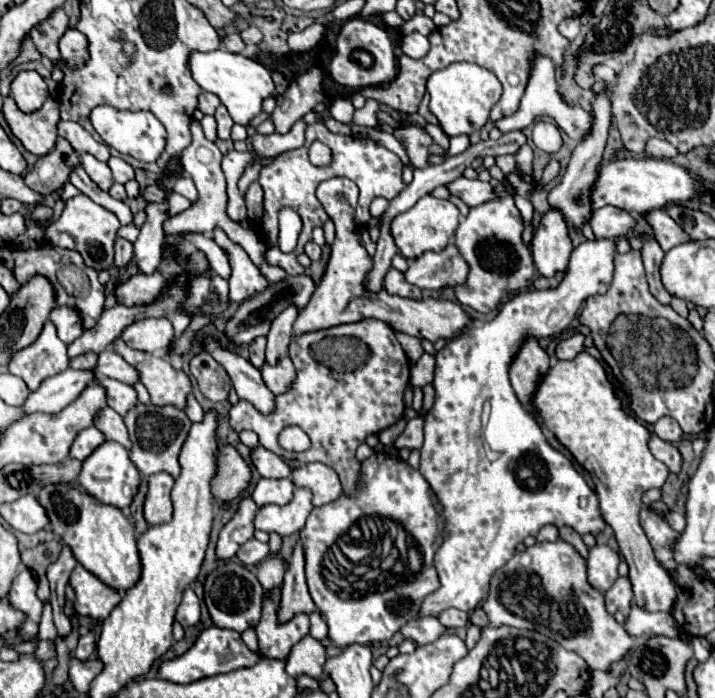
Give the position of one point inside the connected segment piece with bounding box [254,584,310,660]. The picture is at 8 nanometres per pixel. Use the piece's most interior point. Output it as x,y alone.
275,638

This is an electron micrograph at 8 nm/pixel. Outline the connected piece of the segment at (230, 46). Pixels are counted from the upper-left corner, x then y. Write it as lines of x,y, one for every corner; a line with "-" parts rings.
228,34
228,36
224,36
222,44
224,44
224,48
226,48
228,52
242,52
242,50
246,48
246,44
242,42
242,38
240,38
238,34

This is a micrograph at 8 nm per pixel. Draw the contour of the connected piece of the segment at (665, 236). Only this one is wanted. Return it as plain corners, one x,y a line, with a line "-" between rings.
650,210
644,214
644,218
652,228
652,238
662,246
664,252
674,248
676,244
682,244
688,238
684,230
664,210

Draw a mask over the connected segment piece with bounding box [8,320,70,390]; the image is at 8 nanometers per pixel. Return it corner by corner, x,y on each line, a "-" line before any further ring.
48,320
34,344
14,352
8,364
8,372
20,376
30,390
36,390
44,378
68,368
70,358
66,348
68,344
58,338
54,324

